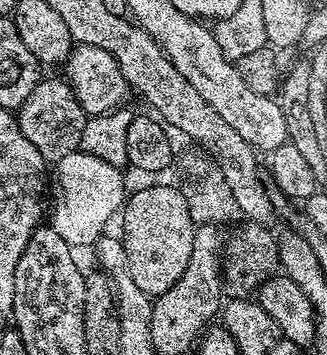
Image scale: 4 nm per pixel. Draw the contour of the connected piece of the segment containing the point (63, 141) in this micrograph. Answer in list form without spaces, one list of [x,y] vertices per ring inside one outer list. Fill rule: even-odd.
[[[43,77],[32,96],[28,96],[28,100],[24,100],[24,104],[16,111],[20,132],[32,140],[36,152],[40,152],[40,156],[50,164],[59,162],[62,157],[81,147],[84,124],[88,117],[85,108],[78,103],[70,89],[70,83],[58,78]]]

